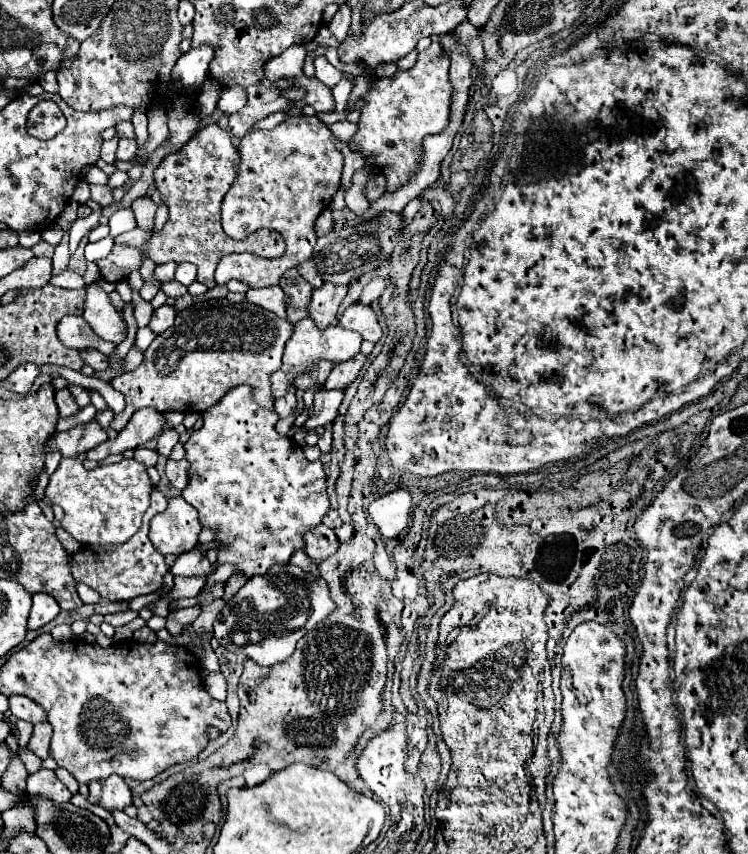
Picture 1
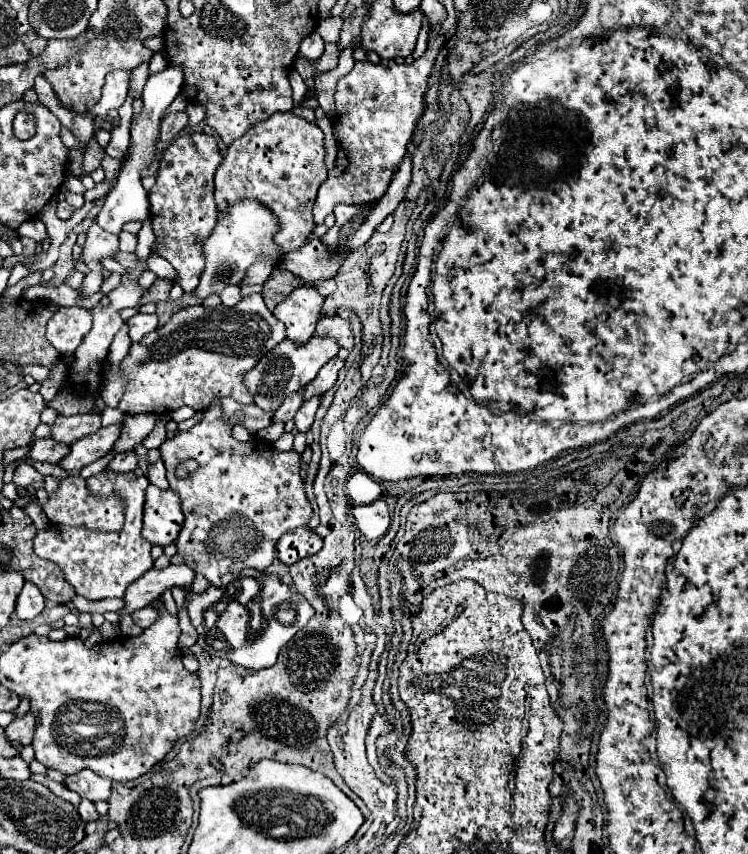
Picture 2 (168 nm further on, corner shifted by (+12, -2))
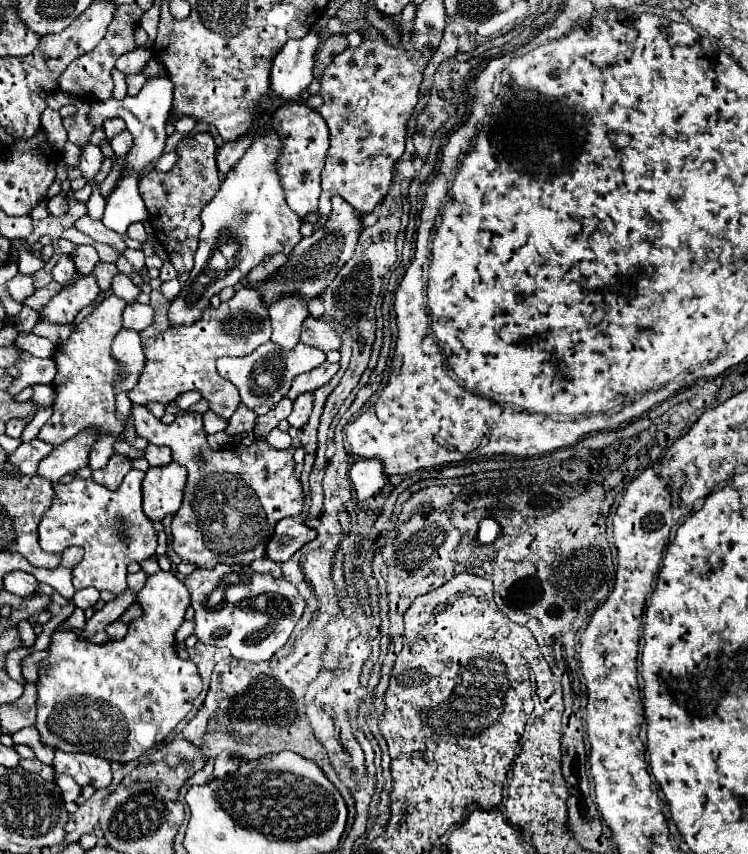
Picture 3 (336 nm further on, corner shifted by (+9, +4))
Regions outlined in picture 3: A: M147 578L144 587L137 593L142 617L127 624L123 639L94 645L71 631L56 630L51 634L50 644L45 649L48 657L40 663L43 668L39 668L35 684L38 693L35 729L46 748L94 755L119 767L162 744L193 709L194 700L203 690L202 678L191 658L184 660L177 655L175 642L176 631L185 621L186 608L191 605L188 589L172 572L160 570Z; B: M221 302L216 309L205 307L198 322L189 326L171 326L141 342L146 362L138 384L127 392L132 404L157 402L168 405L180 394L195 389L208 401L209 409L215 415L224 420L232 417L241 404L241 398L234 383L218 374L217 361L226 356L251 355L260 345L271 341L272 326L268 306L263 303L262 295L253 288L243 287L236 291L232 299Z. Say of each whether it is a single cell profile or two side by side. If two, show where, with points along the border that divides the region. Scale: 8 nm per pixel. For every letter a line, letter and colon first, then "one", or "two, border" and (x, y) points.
A: one
B: one

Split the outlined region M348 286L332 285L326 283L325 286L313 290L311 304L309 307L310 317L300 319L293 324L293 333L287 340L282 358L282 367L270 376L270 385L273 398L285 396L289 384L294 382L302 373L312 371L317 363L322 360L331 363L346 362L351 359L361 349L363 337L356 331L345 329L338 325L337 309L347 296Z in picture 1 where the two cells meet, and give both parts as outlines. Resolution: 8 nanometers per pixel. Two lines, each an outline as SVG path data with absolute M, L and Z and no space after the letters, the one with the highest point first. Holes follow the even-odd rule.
M326 283L325 286L313 290L309 313L317 327L324 329L338 322L337 309L347 296L347 292L348 286L332 285L331 283Z
M311 316L295 322L293 324L291 338L287 340L284 348L282 367L270 376L273 398L285 396L289 384L293 383L294 379L302 375L302 373L312 371L319 361L327 360L336 364L351 359L351 357L354 357L360 351L363 341L363 337L359 333L345 329L341 325L338 325L338 323L328 325L327 328L321 329L317 327L314 319L311 319Z

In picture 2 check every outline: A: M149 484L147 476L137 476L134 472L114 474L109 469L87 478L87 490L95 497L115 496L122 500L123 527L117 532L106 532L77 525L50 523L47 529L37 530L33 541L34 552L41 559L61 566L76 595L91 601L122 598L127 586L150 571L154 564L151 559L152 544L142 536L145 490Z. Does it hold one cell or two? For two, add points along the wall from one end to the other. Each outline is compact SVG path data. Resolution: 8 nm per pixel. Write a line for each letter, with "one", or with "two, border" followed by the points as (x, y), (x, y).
A: one

